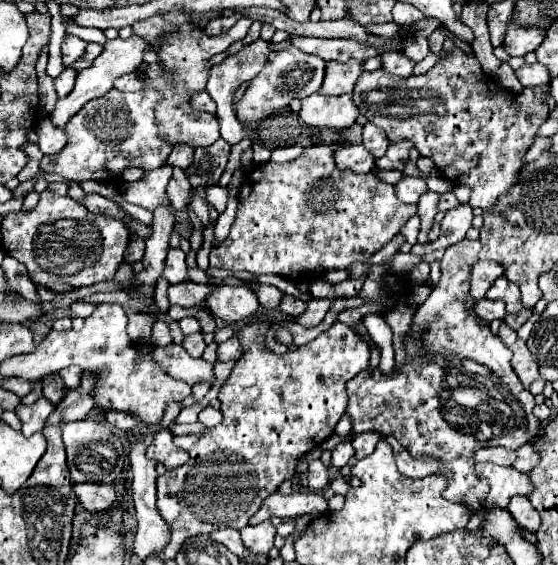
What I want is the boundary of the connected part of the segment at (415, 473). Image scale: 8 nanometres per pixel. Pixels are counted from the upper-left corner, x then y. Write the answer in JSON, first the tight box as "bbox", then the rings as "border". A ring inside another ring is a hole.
{"bbox":[385,435,439,479],"border":[[[387,435],[385,437],[389,441],[389,445],[393,447],[393,453],[395,453],[395,461],[397,461],[397,467],[403,475],[411,477],[411,479],[421,479],[421,477],[427,477],[435,471],[439,471],[439,459],[431,459],[431,457],[419,457],[415,459],[405,447],[399,445],[399,441],[393,437],[393,435]]]}

